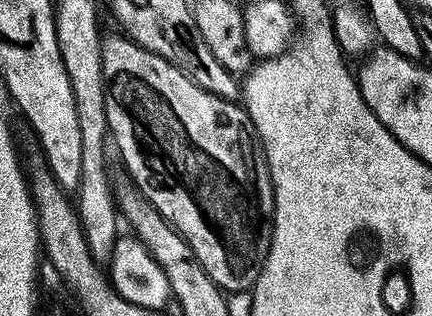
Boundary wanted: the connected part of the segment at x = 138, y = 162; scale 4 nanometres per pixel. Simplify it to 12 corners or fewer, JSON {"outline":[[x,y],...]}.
{"outline":[[129,36],[101,47],[130,182],[229,295],[273,184],[249,114]]}

